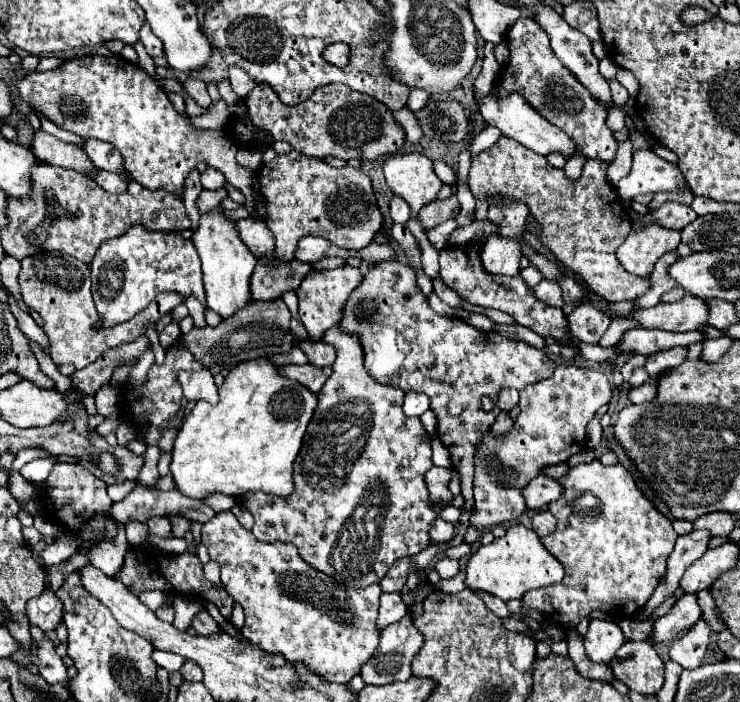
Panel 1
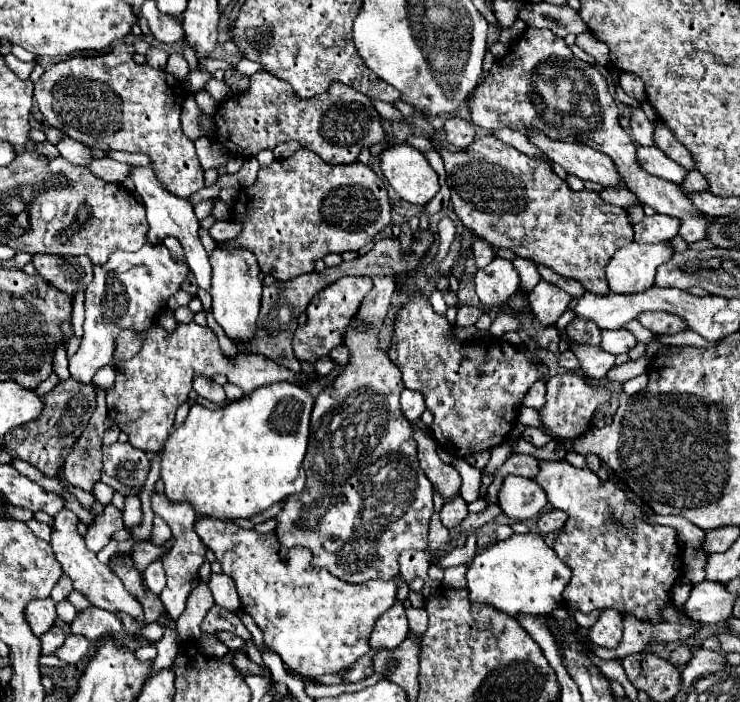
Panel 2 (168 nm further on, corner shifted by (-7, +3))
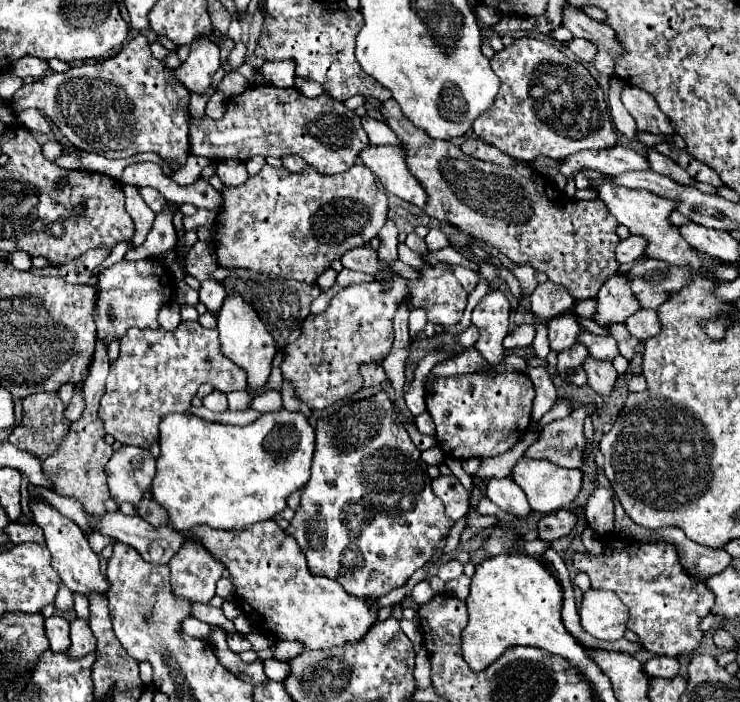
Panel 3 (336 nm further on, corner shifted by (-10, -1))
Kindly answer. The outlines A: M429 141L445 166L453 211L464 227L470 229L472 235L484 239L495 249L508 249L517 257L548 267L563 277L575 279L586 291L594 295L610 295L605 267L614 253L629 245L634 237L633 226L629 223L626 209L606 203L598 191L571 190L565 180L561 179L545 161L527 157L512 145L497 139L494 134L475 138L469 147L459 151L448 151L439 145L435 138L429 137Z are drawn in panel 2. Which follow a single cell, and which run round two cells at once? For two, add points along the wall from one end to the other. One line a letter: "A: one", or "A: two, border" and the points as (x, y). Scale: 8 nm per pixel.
A: one

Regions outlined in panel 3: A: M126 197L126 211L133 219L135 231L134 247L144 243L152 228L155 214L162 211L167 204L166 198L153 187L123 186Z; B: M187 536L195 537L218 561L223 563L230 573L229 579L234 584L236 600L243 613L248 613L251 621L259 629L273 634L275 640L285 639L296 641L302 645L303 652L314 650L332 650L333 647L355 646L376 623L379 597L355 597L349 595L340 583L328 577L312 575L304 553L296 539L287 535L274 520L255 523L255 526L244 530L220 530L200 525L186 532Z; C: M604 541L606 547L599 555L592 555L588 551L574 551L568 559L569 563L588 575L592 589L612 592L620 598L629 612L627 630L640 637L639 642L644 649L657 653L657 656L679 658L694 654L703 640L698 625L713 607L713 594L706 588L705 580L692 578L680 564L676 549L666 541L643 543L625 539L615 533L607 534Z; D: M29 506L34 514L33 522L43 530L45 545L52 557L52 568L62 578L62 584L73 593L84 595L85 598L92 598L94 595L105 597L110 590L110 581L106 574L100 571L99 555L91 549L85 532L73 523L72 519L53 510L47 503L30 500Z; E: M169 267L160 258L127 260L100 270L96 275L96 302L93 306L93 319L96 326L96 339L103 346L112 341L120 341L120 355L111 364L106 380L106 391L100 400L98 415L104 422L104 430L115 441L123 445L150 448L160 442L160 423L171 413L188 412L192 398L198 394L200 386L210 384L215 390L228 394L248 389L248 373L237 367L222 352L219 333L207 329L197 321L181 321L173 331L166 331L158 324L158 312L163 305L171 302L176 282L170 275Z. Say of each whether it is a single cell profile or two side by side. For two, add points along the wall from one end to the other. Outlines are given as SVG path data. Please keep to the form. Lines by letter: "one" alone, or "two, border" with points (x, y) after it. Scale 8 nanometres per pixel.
A: two, border (140, 189), (138, 191), (139, 196), (155, 213)
B: one
C: one
D: one
E: two, border (159, 328), (144, 329), (131, 327), (121, 337), (120, 341)

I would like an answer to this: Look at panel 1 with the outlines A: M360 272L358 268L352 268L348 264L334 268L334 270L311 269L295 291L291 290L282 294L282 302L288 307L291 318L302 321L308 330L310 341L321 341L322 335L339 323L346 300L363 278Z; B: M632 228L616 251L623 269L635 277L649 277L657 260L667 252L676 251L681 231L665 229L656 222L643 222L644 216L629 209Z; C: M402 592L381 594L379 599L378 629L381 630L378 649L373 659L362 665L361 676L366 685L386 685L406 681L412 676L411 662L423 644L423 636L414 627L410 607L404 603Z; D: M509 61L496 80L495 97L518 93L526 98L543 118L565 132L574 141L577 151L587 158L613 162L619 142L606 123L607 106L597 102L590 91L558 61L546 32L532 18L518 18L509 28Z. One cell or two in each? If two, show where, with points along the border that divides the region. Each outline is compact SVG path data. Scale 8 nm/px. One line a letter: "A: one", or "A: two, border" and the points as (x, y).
A: two, border (295, 290), (297, 311), (301, 320)
B: one
C: two, border (409, 614), (392, 622), (381, 631)
D: one

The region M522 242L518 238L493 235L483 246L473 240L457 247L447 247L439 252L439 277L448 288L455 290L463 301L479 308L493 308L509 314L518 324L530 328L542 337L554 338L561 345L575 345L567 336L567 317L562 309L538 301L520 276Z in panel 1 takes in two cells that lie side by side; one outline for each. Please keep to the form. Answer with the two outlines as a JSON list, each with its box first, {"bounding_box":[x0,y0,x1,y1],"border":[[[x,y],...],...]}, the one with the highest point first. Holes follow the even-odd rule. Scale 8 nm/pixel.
[{"bounding_box":[481,236,524,276],"border":[[[489,236],[481,251],[483,269],[487,273],[509,276],[520,273],[520,263],[524,254],[522,242],[518,238]]]},{"bounding_box":[439,240,575,345],"border":[[[473,240],[457,247],[447,247],[439,252],[439,277],[448,288],[455,290],[463,301],[479,308],[493,308],[509,314],[518,324],[530,328],[542,337],[554,338],[561,345],[575,345],[575,340],[567,336],[567,317],[562,309],[538,301],[534,290],[530,289],[520,273],[496,275],[487,273],[482,265],[481,245]]]}]

